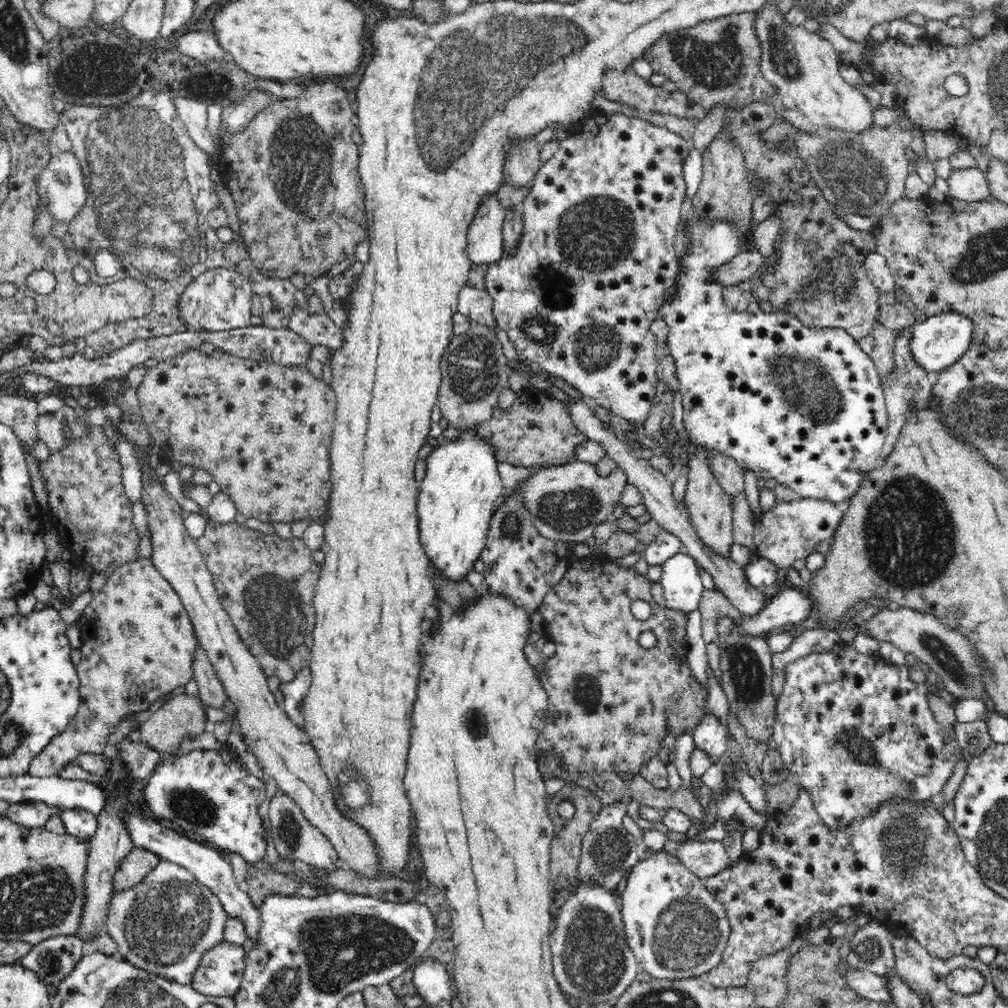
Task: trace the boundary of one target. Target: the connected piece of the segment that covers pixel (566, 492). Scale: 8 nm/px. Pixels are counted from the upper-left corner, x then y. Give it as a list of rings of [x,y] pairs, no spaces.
[[[575,461],[542,467],[538,473],[524,480],[518,495],[532,515],[532,523],[540,535],[573,545],[594,536],[594,528],[599,529],[608,514],[614,512],[627,485],[626,474],[622,472],[612,471],[609,476],[600,476],[595,464]]]

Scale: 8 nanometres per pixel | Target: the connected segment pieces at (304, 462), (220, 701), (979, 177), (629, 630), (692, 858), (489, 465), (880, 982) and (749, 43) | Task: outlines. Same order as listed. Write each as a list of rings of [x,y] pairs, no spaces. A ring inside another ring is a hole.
[[[199,348],[188,349],[183,353],[160,361],[147,370],[142,383],[137,387],[137,398],[141,407],[142,420],[148,425],[150,436],[158,454],[163,460],[178,461],[181,465],[191,465],[195,469],[210,472],[213,482],[219,484],[222,493],[228,495],[236,505],[238,512],[247,518],[257,518],[262,522],[284,522],[290,524],[294,520],[307,518],[311,522],[320,522],[327,512],[331,495],[330,477],[330,438],[335,422],[335,393],[323,380],[314,378],[304,365],[284,367],[268,361],[252,361],[227,354],[222,349],[215,349],[212,354],[203,354]]]
[[[200,644],[196,650],[196,660],[193,664],[193,679],[199,686],[199,698],[204,706],[212,706],[223,710],[223,706],[227,701],[226,693],[222,690],[222,683],[218,679],[211,668],[210,662],[207,660],[206,651],[202,650]]]
[[[977,166],[961,169],[953,168],[947,182],[949,196],[952,199],[973,203],[992,197],[985,172]]]
[[[602,554],[586,555],[579,561],[573,561],[567,568],[566,574],[550,589],[550,592],[543,598],[543,603],[538,606],[537,612],[542,614],[544,619],[544,631],[551,641],[555,644],[555,653],[546,659],[545,673],[539,673],[542,686],[548,695],[548,710],[546,714],[546,724],[540,730],[540,736],[536,742],[536,752],[554,751],[559,757],[563,766],[569,770],[576,770],[583,775],[596,774],[596,772],[606,771],[618,774],[619,772],[628,772],[632,775],[638,774],[642,766],[649,760],[658,760],[658,748],[666,744],[666,737],[680,736],[690,731],[701,722],[702,718],[708,713],[707,700],[709,691],[705,689],[700,681],[696,680],[688,663],[689,643],[686,636],[686,626],[689,617],[686,612],[670,610],[666,606],[660,606],[652,599],[650,595],[651,580],[644,574],[638,574],[634,567],[622,567],[616,560],[608,559]],[[636,600],[644,600],[651,606],[651,613],[647,620],[636,620],[630,606]],[[644,630],[652,630],[657,636],[657,644],[651,648],[644,648],[638,643],[638,636]]]
[[[686,841],[678,846],[675,855],[688,869],[700,879],[715,876],[732,864],[726,846],[720,841]]]
[[[476,429],[462,431],[457,439],[441,439],[426,461],[426,477],[418,492],[418,538],[423,554],[431,568],[431,574],[447,582],[461,582],[473,569],[487,543],[489,524],[494,512],[494,502],[502,494],[504,486],[498,473],[498,461],[491,446],[476,435]]]
[[[849,967],[840,970],[844,979],[848,981],[849,987],[862,997],[870,1001],[883,1003],[891,1002],[891,994],[888,990],[886,975],[878,976],[866,969]]]
[[[740,13],[728,15],[720,19],[701,20],[690,28],[683,28],[678,33],[668,34],[654,44],[646,52],[646,60],[652,67],[653,74],[664,75],[667,80],[675,82],[676,90],[684,93],[690,101],[699,104],[705,109],[710,109],[718,104],[727,108],[742,109],[750,103],[758,103],[764,98],[776,94],[771,84],[761,73],[759,64],[761,59],[761,43],[756,33],[756,16],[754,13]]]

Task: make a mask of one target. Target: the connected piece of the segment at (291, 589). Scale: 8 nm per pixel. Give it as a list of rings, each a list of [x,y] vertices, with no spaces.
[[[212,519],[206,523],[205,533],[195,539],[206,566],[213,578],[221,603],[237,628],[241,641],[257,657],[267,676],[278,676],[288,682],[298,672],[309,666],[313,630],[316,622],[313,605],[314,588],[321,572],[321,565],[312,559],[313,550],[297,537],[281,539],[276,533],[259,533],[236,521],[220,524]]]

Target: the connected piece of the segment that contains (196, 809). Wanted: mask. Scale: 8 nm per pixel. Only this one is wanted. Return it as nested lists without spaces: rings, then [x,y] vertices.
[[[231,747],[214,750],[193,750],[186,754],[165,756],[162,766],[158,766],[148,777],[144,786],[144,800],[152,816],[173,822],[186,832],[204,838],[209,844],[223,853],[238,853],[249,863],[254,864],[266,858],[267,842],[265,828],[259,816],[260,804],[266,798],[265,779],[252,775],[246,765],[233,752]]]

